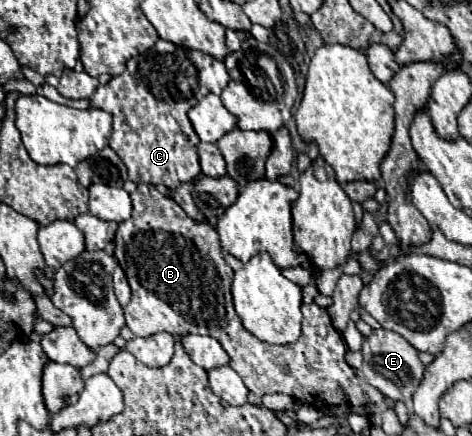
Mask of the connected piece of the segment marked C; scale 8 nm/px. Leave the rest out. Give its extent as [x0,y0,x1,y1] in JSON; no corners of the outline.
[89,39,229,189]

